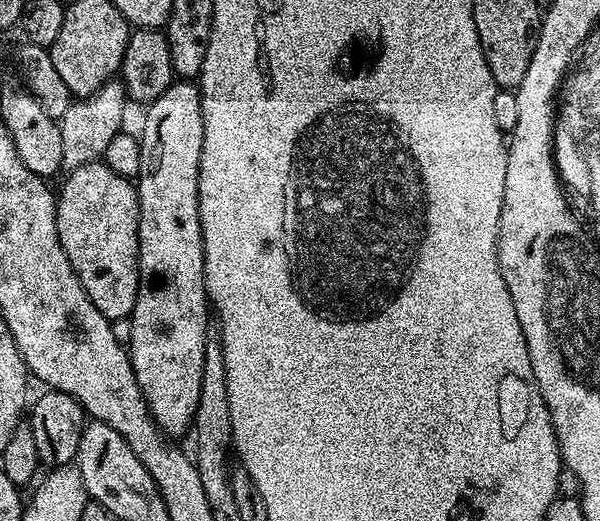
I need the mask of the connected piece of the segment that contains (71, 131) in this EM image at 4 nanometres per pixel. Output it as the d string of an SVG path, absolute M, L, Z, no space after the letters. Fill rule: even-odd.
M117 79L109 81L91 96L82 97L69 104L65 114L59 118L63 135L62 170L72 171L104 158L107 143L111 143L111 139L115 139L115 135L122 132L121 120L125 117L125 105L127 106L125 87Z

